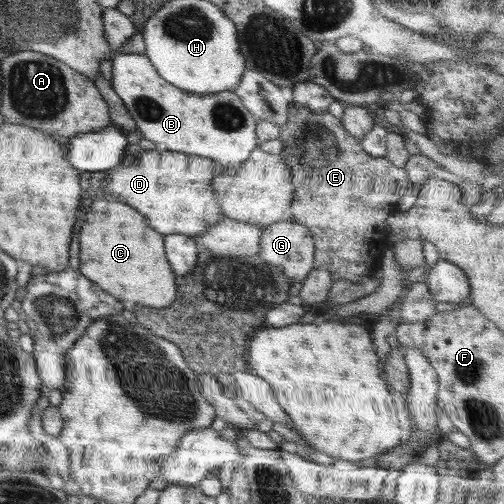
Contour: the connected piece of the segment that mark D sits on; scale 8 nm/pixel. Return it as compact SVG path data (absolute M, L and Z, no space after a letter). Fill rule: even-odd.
M165 148L153 149L139 153L132 162L126 162L122 156L116 167L105 170L106 181L101 192L118 196L124 204L138 210L148 222L148 226L160 234L176 234L178 232L178 234L192 237L208 231L208 228L224 219L222 208L214 196L213 182L210 182L212 178L216 177L214 171L214 162L208 158L187 155Z

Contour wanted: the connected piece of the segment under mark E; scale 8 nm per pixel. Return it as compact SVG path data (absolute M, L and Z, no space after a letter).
M291 102L290 109L288 109L287 124L284 124L283 128L280 128L279 139L282 140L282 160L290 166L292 170L292 184L296 188L294 194L294 202L290 205L288 210L288 217L291 218L295 223L301 223L302 226L307 226L311 232L314 233L313 237L317 242L317 247L314 251L314 262L313 269L323 268L325 265L330 268L329 272L332 274L332 280L349 280L352 283L361 284L361 282L366 278L367 272L374 272L377 267L379 267L383 254L386 248L391 246L391 234L390 230L386 226L386 218L388 216L397 212L398 200L404 196L409 182L406 174L406 169L404 167L397 167L392 164L390 159L384 157L374 157L370 156L361 146L361 140L349 134L345 129L343 129L342 121L339 118L334 117L328 111L323 113L316 113L310 109L300 105L298 103Z

